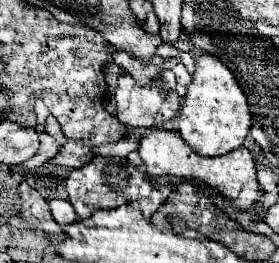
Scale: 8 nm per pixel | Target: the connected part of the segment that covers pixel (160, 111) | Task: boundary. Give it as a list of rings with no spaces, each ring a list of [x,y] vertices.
[[[172,72],[160,74],[160,78],[152,80],[144,88],[136,86],[128,74],[122,74],[118,78],[118,88],[116,88],[116,110],[118,110],[116,118],[124,126],[124,136],[128,136],[134,128],[160,128],[162,124],[172,120],[180,110],[180,98],[176,94],[176,80]]]

